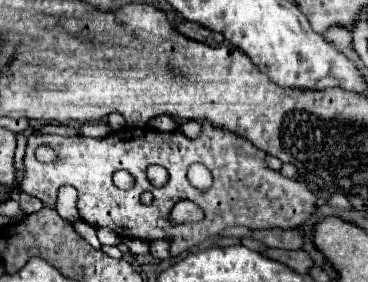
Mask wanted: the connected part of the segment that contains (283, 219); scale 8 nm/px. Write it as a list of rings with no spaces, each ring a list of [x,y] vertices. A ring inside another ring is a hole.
[[[203,122],[203,132],[199,138],[189,140],[179,130],[159,132],[153,128],[121,128],[111,132],[105,138],[65,138],[57,134],[31,134],[27,142],[27,152],[23,158],[25,172],[19,182],[19,188],[31,196],[37,196],[45,206],[55,208],[57,192],[61,186],[71,184],[79,192],[79,216],[93,228],[107,226],[121,238],[139,238],[145,242],[169,238],[177,242],[177,248],[171,248],[171,256],[201,244],[203,240],[221,234],[231,226],[247,226],[251,230],[261,228],[295,228],[303,224],[315,210],[315,196],[299,182],[285,178],[281,172],[267,168],[263,152],[257,150],[247,140],[233,136],[221,128],[213,128],[209,122]],[[39,144],[51,144],[57,150],[57,160],[43,164],[35,158],[35,148]],[[193,162],[203,162],[213,174],[213,186],[205,192],[193,188],[187,180],[187,168]],[[149,164],[159,164],[167,168],[169,182],[161,188],[155,188],[147,176],[145,168]],[[115,170],[127,170],[135,178],[131,190],[119,190],[111,176]],[[237,180],[237,216],[235,204],[231,202],[233,188]],[[143,190],[153,194],[153,204],[143,206],[139,196]],[[179,200],[191,200],[203,208],[205,218],[201,222],[183,222],[173,224],[169,220],[171,208]]]

